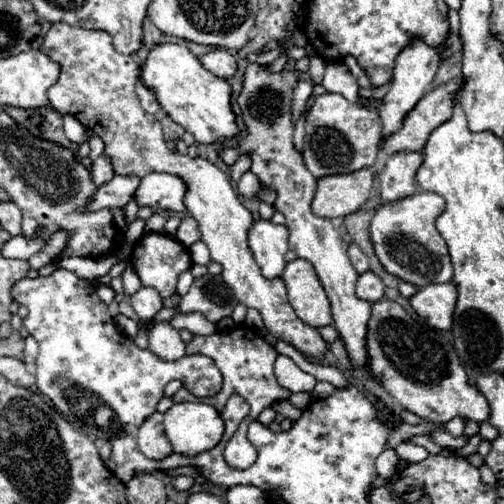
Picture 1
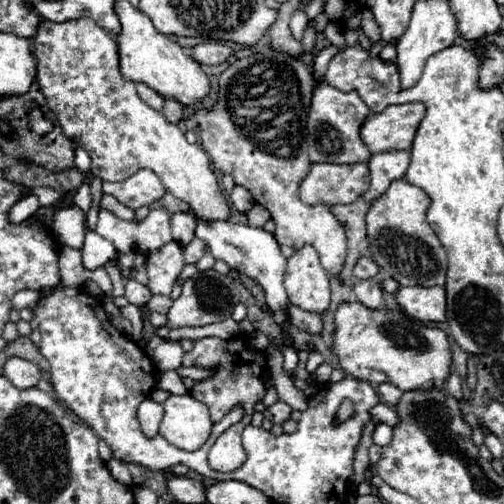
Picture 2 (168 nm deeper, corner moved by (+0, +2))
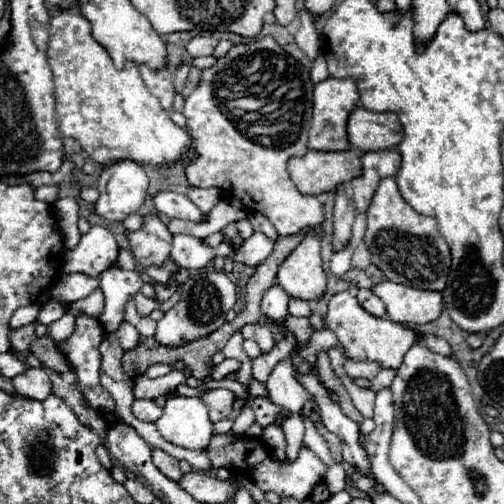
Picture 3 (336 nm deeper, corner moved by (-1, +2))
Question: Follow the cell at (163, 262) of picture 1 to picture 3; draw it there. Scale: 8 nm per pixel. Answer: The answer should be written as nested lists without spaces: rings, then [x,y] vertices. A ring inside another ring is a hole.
[[[178,234],[174,236],[170,258],[174,260],[176,266],[196,270],[196,268],[204,268],[214,258],[214,250],[206,246],[200,238]]]

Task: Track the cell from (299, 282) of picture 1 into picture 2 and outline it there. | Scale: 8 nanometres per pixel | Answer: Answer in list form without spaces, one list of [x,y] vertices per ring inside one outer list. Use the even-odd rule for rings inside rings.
[[[313,246],[299,248],[287,262],[285,290],[289,302],[307,312],[325,312],[329,308],[329,274],[323,270]]]

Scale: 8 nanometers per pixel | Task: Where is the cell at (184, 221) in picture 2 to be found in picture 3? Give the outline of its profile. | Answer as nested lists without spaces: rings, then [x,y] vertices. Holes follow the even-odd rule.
[[[238,198],[222,199],[208,214],[208,222],[196,224],[190,220],[170,220],[168,230],[172,234],[190,234],[196,238],[206,238],[223,230],[228,224],[246,218],[246,208]]]

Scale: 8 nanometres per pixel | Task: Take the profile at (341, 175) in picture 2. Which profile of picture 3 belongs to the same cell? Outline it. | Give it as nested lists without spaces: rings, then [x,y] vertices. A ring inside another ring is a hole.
[[[356,148],[346,152],[308,150],[302,158],[290,158],[288,172],[300,194],[318,196],[358,178],[362,174],[362,154]]]

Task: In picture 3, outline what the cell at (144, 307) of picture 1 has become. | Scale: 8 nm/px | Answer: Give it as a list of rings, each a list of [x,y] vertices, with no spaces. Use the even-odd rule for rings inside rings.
[[[112,266],[100,276],[100,288],[106,296],[106,308],[100,314],[100,322],[106,330],[116,330],[120,324],[120,308],[126,300],[140,292],[142,278],[138,272]]]

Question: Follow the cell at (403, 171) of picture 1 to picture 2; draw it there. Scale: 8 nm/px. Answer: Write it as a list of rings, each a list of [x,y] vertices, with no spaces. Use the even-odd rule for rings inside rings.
[[[391,150],[391,152],[373,154],[369,158],[367,166],[369,166],[369,174],[371,174],[371,186],[363,194],[363,200],[373,202],[389,188],[389,182],[405,176],[405,170],[409,166],[409,152]]]

